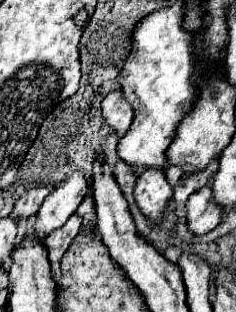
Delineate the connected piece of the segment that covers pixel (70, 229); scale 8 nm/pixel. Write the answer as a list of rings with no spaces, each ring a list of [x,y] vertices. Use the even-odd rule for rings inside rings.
[[[72,214],[68,218],[68,222],[64,226],[60,226],[60,230],[54,230],[52,234],[48,234],[48,238],[44,240],[44,246],[48,250],[50,262],[60,262],[62,254],[68,250],[70,242],[74,240],[74,236],[80,230],[80,226],[82,226],[82,216]]]

